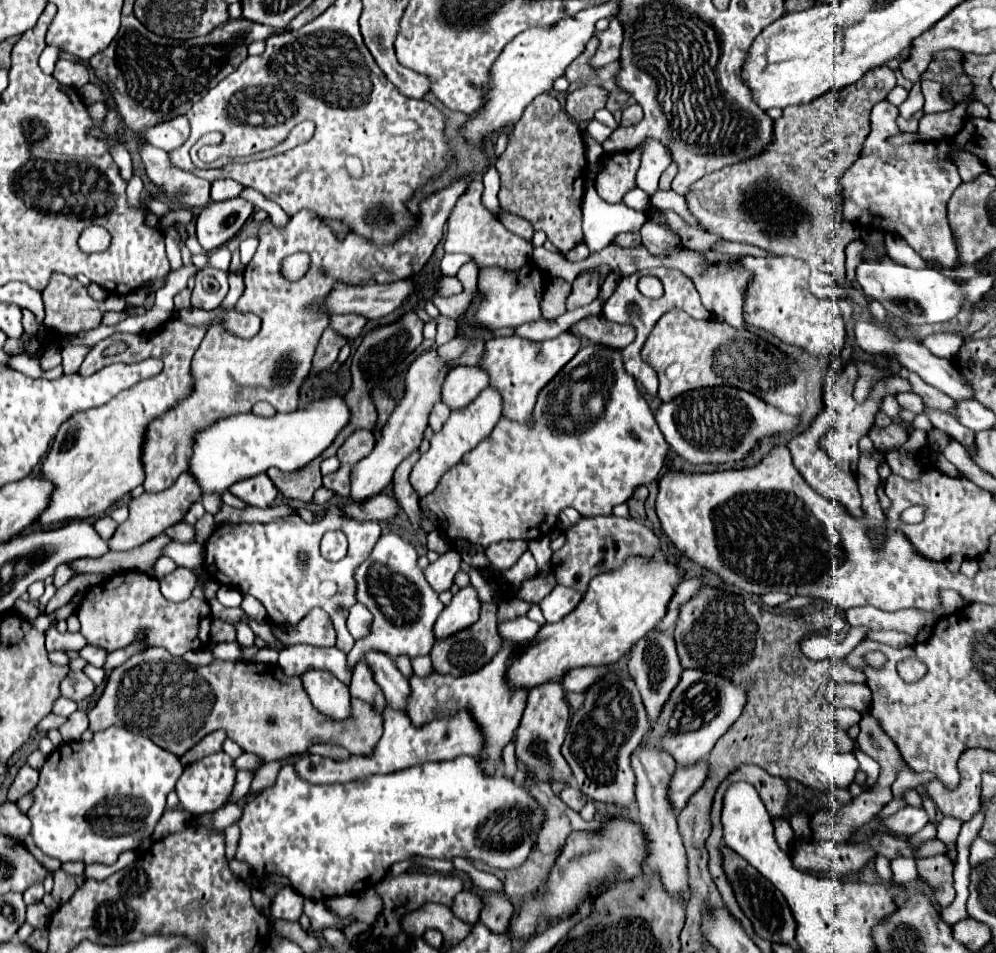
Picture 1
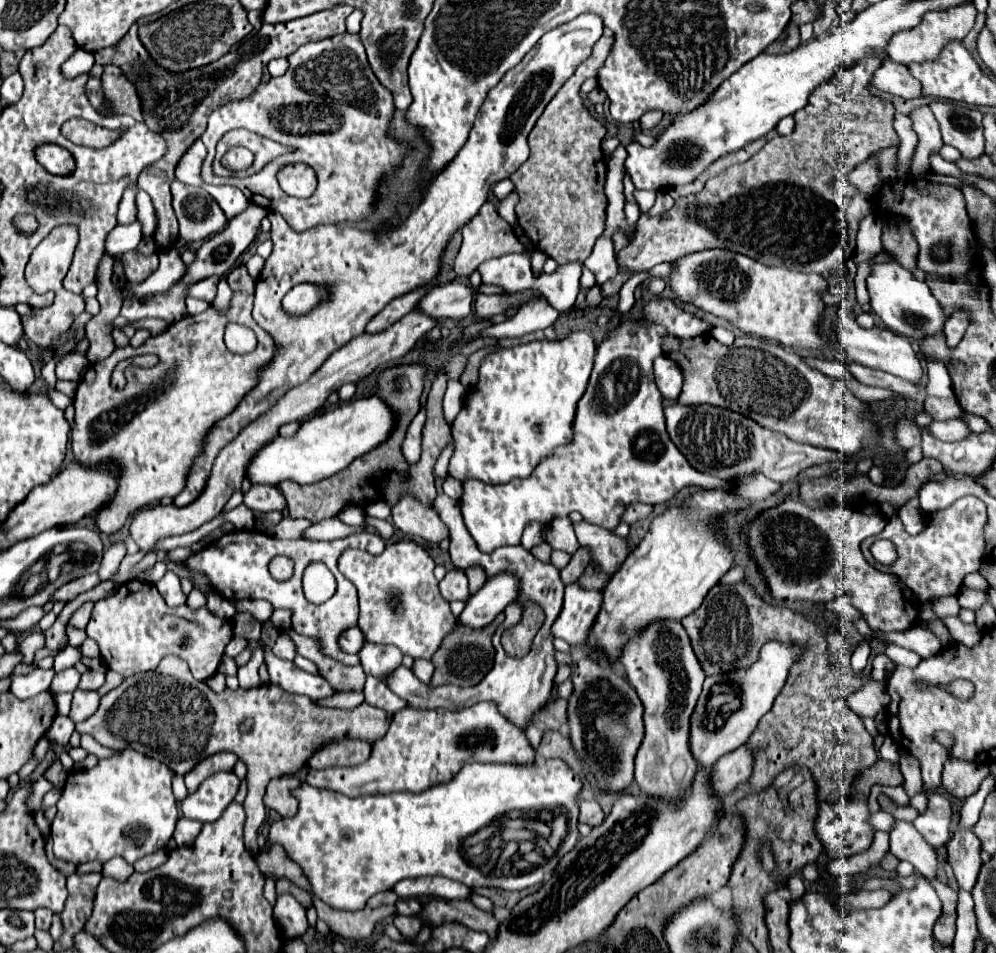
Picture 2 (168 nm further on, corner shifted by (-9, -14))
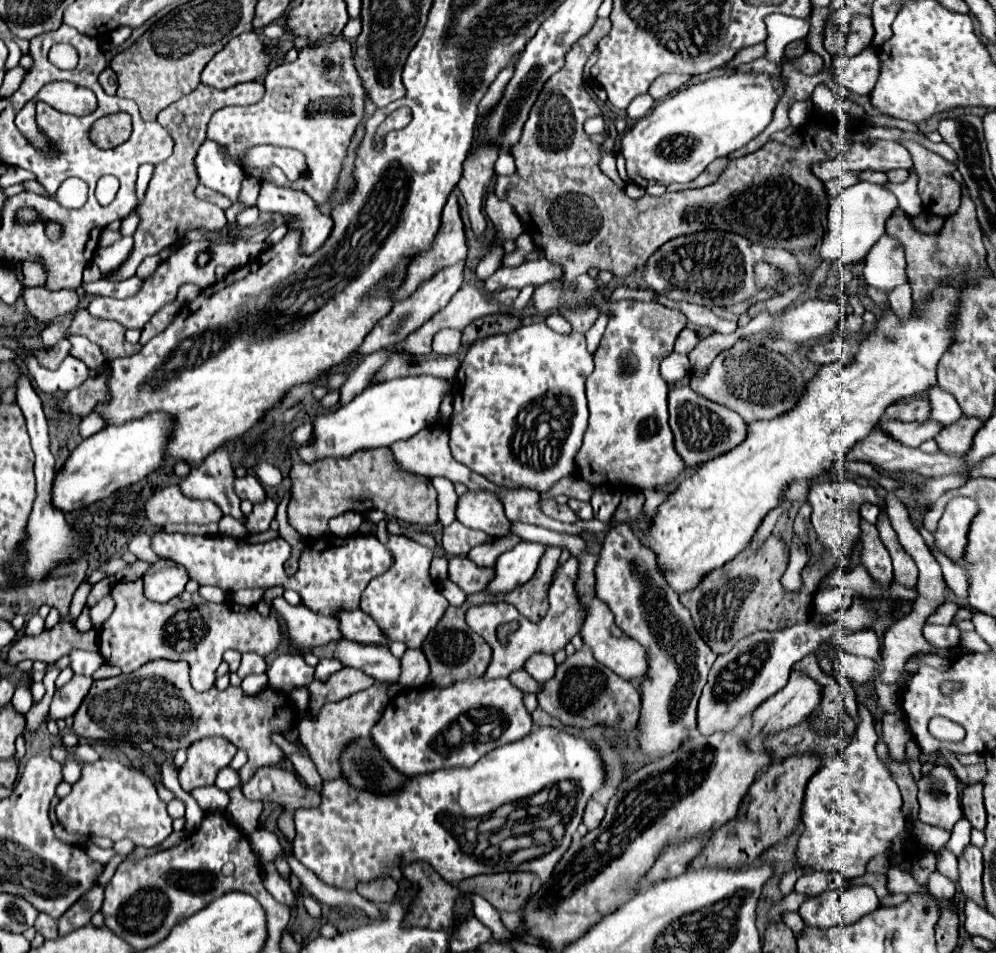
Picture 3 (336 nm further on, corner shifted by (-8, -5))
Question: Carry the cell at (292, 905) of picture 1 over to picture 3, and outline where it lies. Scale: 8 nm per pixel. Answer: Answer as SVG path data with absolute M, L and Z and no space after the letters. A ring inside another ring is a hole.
M268 863L268 865L262 867L262 877L264 877L264 887L266 887L266 891L268 891L276 901L280 901L280 903L284 903L284 905L288 905L288 907L292 907L292 905L296 903L294 891L290 889L288 879L284 879L284 877L276 871L274 863Z

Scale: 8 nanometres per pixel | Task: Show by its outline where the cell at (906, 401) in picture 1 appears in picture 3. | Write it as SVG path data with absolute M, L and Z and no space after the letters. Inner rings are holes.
M962 415L960 421L954 421L952 425L944 427L944 431L940 431L940 435L936 437L940 449L944 449L944 453L952 453L952 455L964 455L964 451L968 451L970 443L972 443L972 435L974 435L974 421L966 415Z

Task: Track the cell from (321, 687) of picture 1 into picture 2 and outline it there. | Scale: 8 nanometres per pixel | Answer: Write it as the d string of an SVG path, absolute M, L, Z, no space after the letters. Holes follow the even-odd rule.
M265 650L265 666L269 670L271 682L281 684L281 688L285 688L287 692L305 694L313 702L331 698L335 694L333 686L323 676L303 672L303 670L295 668L293 662L285 662L277 656L273 656L271 650Z

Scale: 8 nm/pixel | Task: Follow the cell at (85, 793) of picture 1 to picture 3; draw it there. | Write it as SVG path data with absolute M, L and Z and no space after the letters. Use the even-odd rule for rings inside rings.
M98 759L82 767L82 779L72 787L72 793L58 803L56 815L68 833L98 835L112 841L130 839L140 847L154 847L172 833L172 819L166 803L156 793L154 779L110 759Z

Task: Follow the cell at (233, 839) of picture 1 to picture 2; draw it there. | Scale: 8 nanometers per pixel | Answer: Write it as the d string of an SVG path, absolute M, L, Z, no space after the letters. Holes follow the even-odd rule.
M165 656L161 664L155 670L141 672L137 676L129 676L123 680L121 686L111 690L101 698L99 710L85 722L77 724L79 734L91 734L101 746L111 750L121 748L133 748L145 756L157 758L163 764L169 764L179 776L185 776L189 770L193 770L203 758L213 756L217 752L233 752L247 764L247 788L249 794L243 802L247 820L245 820L245 848L255 856L259 852L257 844L257 828L265 820L265 806L263 796L265 788L273 778L287 776L299 772L303 766L307 766L313 752L321 750L325 744L333 740L345 740L345 738L359 738L363 742L375 744L379 738L383 738L389 730L391 714L373 708L369 704L361 704L353 710L341 710L341 708L323 708L317 706L307 696L295 696L287 694L279 684L263 684L259 688L237 688L223 692L213 692L205 682L199 682L191 676L187 664L177 656Z

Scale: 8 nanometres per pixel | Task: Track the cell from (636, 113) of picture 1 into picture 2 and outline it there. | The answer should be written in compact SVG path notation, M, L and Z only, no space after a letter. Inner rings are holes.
M647 112L645 116L641 116L639 124L641 124L641 130L653 130L659 122L661 122L661 112Z

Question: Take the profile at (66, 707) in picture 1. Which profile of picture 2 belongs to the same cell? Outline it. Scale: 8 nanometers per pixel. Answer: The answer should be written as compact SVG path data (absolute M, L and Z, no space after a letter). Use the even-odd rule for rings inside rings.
M57 716L53 726L49 728L49 732L45 734L47 738L51 738L55 744L61 744L61 746L67 746L69 744L69 738L71 734L75 732L75 724L69 716Z

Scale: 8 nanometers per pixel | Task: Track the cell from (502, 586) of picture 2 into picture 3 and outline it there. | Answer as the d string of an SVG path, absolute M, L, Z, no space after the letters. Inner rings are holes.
M520 541L514 549L506 551L500 555L496 561L496 579L488 585L486 591L490 593L506 593L512 591L514 587L526 583L536 567L540 557L544 555L548 545L544 543L534 543L534 541Z

